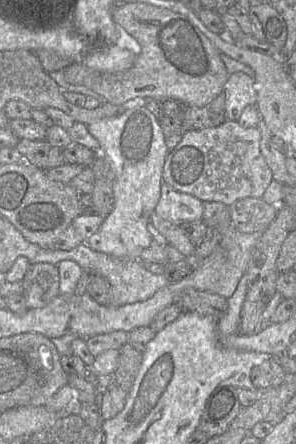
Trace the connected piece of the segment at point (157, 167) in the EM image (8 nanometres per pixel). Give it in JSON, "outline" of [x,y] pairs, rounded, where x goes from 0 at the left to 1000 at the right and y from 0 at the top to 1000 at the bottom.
{"outline":[[[453,239],[436,241],[405,259],[294,282],[294,293],[334,320],[338,345],[361,358],[385,390],[385,466],[331,520],[287,547],[304,561],[328,568],[399,581],[466,586],[480,565],[500,559],[517,543],[497,507],[541,448],[551,376],[571,340],[541,275],[490,239]]]}

